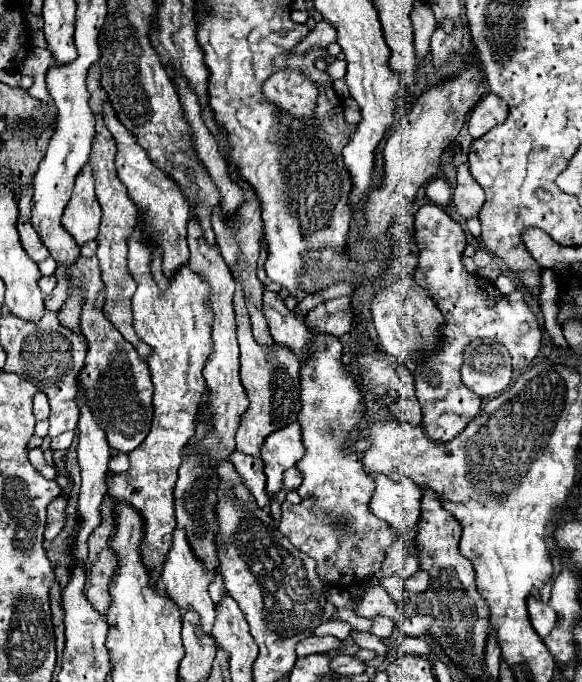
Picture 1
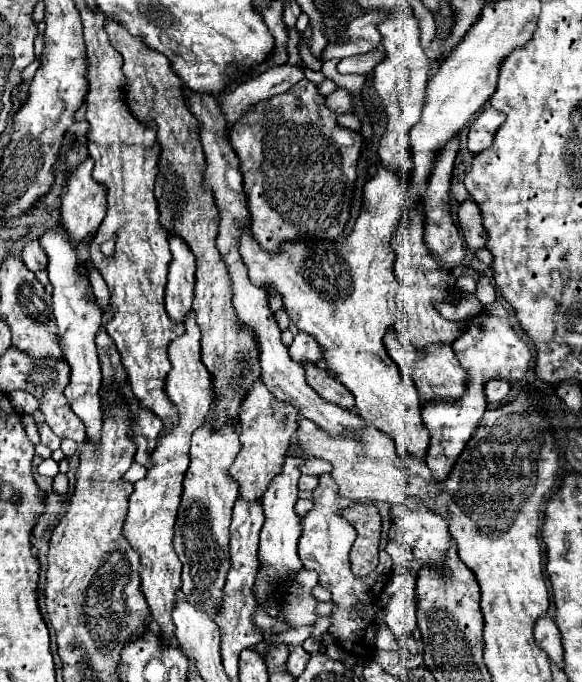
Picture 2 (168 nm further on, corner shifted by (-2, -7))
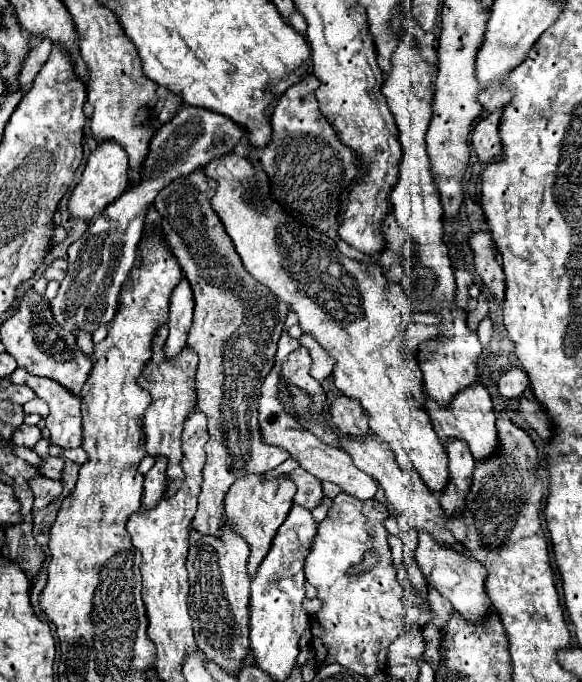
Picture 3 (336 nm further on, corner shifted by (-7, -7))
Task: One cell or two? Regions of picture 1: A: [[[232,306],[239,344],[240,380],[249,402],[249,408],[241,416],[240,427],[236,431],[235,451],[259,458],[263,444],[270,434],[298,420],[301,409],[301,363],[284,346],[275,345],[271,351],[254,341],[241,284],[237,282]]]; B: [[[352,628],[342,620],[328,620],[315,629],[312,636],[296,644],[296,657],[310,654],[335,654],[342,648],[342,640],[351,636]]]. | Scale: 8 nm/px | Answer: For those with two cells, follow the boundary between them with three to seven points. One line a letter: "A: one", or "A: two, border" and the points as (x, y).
A: one
B: two, border (313, 635), (331, 635), (341, 640)

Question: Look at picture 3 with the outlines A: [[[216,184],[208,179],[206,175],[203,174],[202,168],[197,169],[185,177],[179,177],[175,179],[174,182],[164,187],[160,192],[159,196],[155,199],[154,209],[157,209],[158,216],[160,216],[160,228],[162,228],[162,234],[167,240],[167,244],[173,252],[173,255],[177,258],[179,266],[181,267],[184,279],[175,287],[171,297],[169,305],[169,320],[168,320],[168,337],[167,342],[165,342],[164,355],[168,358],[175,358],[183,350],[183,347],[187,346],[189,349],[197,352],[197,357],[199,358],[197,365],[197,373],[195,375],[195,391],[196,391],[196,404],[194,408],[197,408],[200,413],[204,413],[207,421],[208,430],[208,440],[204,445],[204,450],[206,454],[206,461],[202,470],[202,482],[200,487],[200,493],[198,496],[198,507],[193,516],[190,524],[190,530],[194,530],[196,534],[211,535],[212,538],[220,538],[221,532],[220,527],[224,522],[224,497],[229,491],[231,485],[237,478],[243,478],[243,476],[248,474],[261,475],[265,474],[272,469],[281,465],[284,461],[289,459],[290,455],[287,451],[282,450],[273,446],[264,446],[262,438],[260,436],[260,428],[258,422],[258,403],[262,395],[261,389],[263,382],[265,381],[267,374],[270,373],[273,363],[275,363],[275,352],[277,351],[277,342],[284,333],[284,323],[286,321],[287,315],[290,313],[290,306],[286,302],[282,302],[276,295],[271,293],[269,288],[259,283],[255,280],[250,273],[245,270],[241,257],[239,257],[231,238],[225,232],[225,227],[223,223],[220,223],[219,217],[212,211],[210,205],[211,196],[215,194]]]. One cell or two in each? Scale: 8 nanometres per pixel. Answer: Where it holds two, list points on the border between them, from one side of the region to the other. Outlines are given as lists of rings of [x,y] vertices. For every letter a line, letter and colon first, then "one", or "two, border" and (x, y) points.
A: two, border (184, 279), (190, 286), (191, 297), (194, 300), (191, 324), (185, 340), (186, 345)

